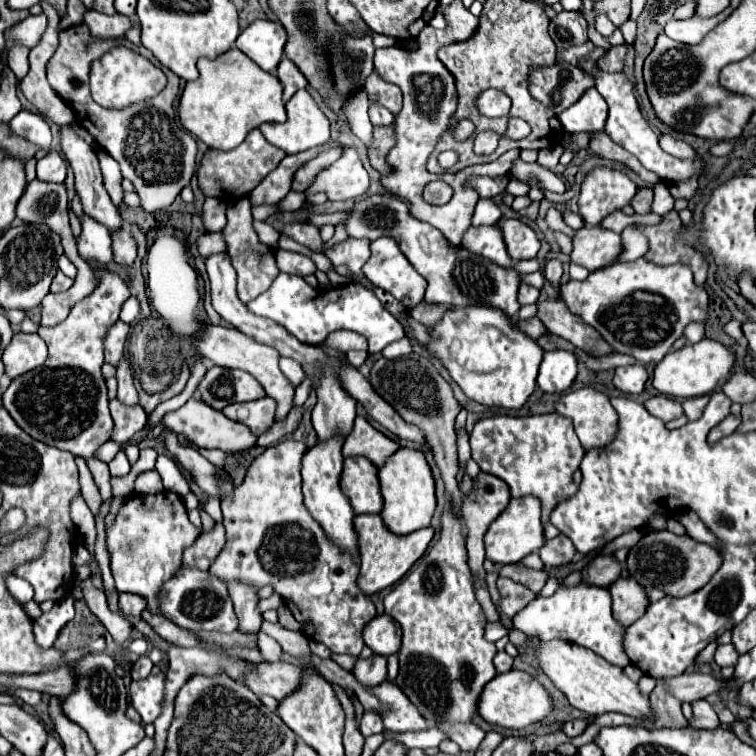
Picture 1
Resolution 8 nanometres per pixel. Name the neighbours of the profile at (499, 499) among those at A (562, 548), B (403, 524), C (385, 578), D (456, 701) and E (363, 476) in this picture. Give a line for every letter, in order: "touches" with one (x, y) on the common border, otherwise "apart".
A: apart
B: apart
C: apart
D: touches (466, 556)
E: apart

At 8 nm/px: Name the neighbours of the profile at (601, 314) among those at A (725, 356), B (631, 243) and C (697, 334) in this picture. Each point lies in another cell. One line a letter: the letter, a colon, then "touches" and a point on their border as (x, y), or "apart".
A: touches (663, 356)
B: touches (629, 261)
C: touches (691, 323)

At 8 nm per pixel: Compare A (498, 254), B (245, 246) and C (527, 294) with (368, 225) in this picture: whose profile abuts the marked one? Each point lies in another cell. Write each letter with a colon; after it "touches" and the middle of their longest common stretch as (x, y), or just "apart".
A: touches (485, 258)
B: apart
C: touches (517, 295)

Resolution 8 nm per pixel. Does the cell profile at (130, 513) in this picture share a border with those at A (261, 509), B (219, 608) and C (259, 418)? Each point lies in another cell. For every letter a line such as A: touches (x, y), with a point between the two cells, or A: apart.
A: apart
B: touches (163, 586)
C: apart

